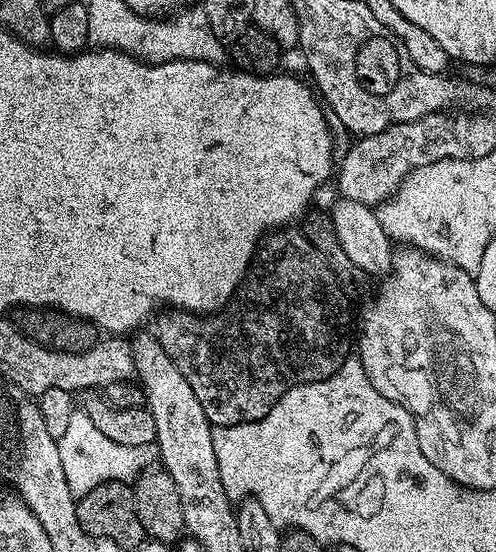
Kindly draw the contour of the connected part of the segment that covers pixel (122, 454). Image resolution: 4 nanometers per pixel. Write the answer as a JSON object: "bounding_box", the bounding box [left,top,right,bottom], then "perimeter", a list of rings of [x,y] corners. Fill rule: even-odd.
{"bounding_box":[57,408,153,500],"perimeter":[[[82,408],[75,409],[73,417],[69,420],[69,429],[66,430],[65,436],[61,436],[57,441],[61,452],[61,468],[65,468],[65,480],[69,480],[69,492],[73,492],[76,500],[86,496],[93,488],[97,488],[97,484],[134,483],[138,475],[153,462],[151,446],[116,444],[93,425],[93,420],[89,420],[89,416]]]}

